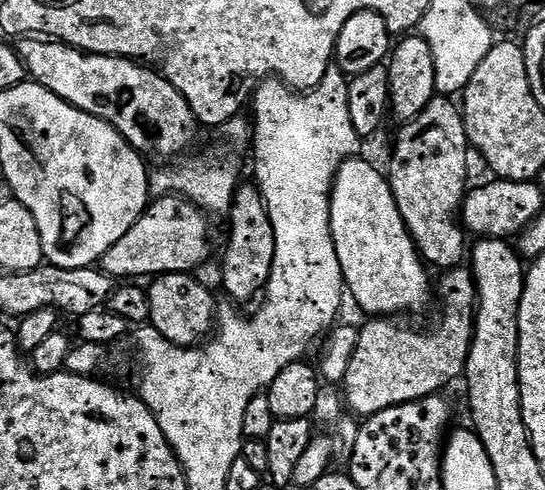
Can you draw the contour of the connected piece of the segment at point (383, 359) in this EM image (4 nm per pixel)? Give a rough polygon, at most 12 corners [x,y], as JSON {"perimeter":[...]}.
{"perimeter":[[465,267],[435,285],[441,318],[360,326],[350,414],[440,394],[464,378],[477,314]]}

